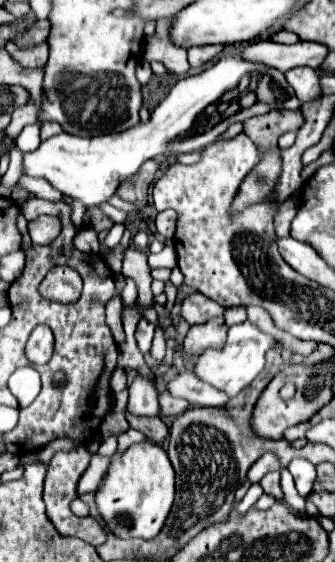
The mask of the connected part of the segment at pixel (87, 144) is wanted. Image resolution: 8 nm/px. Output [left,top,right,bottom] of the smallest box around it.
[23,56,303,226]

